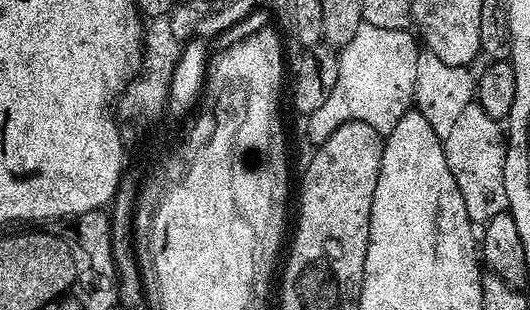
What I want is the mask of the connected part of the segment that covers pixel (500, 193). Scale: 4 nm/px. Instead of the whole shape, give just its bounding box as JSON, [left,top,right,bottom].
[443,102,509,226]

